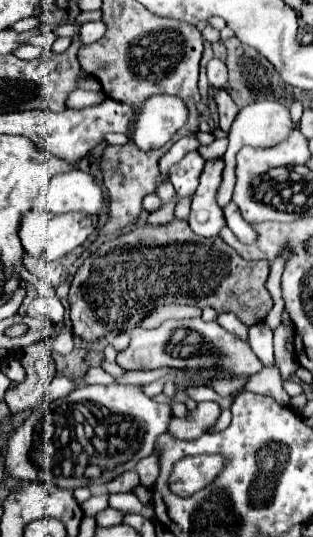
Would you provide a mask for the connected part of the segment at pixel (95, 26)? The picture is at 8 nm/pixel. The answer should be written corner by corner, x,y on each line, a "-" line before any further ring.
84,22
84,24
80,24
80,40
82,40
82,44
94,42
102,34
104,34
104,24
102,22

